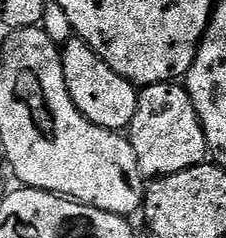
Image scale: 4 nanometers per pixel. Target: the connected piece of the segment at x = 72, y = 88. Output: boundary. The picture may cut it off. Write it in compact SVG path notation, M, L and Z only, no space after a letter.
M72 37L68 43L62 44L63 72L65 73L65 89L69 89L69 97L73 97L73 105L93 125L104 127L110 131L122 132L130 128L133 121L133 113L137 113L139 104L139 91L134 83L113 73L89 45L78 37Z

